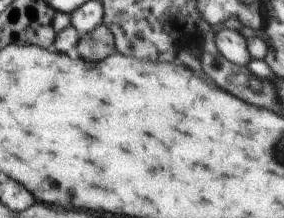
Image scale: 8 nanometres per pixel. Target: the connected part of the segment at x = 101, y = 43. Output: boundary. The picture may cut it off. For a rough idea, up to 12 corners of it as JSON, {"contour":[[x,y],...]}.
{"contour":[[103,24],[80,36],[77,52],[97,62],[118,52]]}

